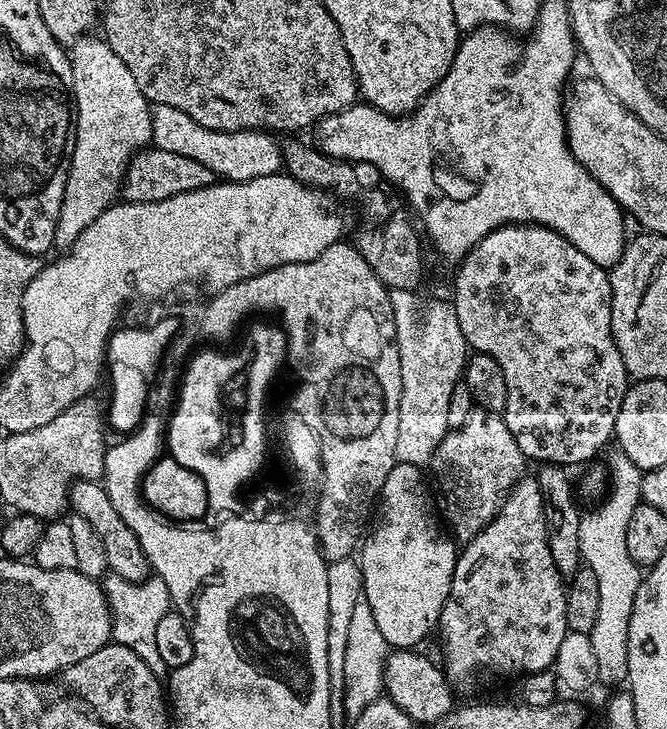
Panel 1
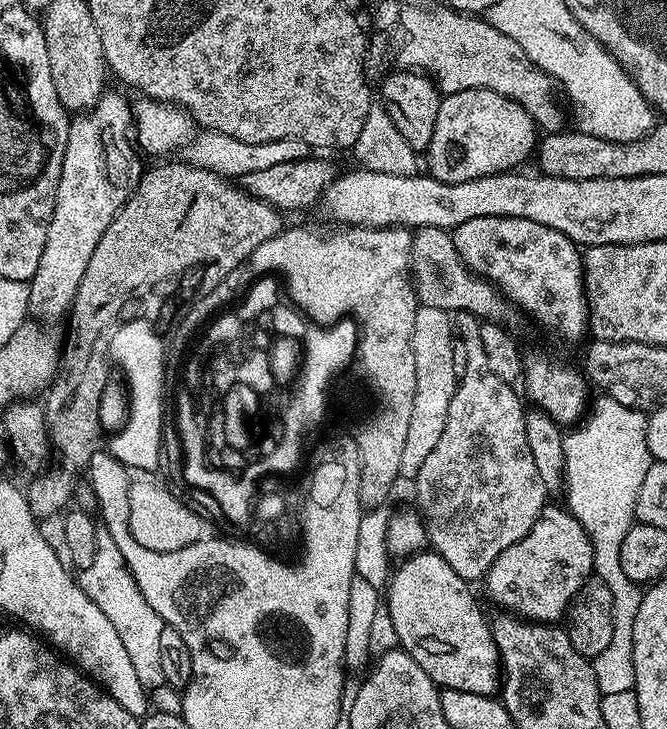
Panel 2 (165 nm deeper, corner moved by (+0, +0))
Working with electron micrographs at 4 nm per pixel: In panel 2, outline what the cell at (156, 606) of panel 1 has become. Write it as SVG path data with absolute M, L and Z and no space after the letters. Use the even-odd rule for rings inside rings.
M97 521L95 533L97 553L94 554L90 566L77 573L77 583L82 586L83 593L97 603L102 614L113 623L114 630L125 645L126 654L130 656L130 662L137 671L138 680L145 689L162 688L165 685L165 674L162 672L162 658L159 657L159 639L166 625L161 616L155 614L153 607L142 597L137 583L129 572L128 564L104 521Z

